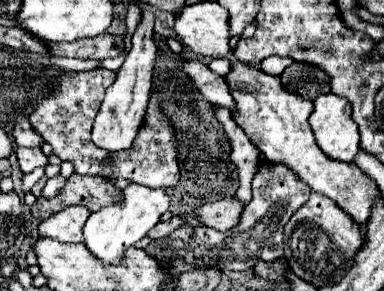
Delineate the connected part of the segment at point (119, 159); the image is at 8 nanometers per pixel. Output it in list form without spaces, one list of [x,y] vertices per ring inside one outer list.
[[[97,67],[85,73],[65,73],[55,87],[43,91],[43,99],[37,101],[37,107],[31,115],[33,129],[43,135],[43,139],[53,147],[53,153],[61,161],[73,163],[75,173],[79,175],[99,175],[105,179],[127,179],[147,187],[175,187],[179,183],[177,167],[177,145],[173,139],[173,127],[169,117],[159,109],[155,93],[151,97],[149,109],[145,113],[145,127],[139,129],[139,151],[127,149],[119,153],[107,153],[99,147],[93,147],[91,127],[99,111],[101,99],[105,97],[107,87],[115,81],[115,71]]]

